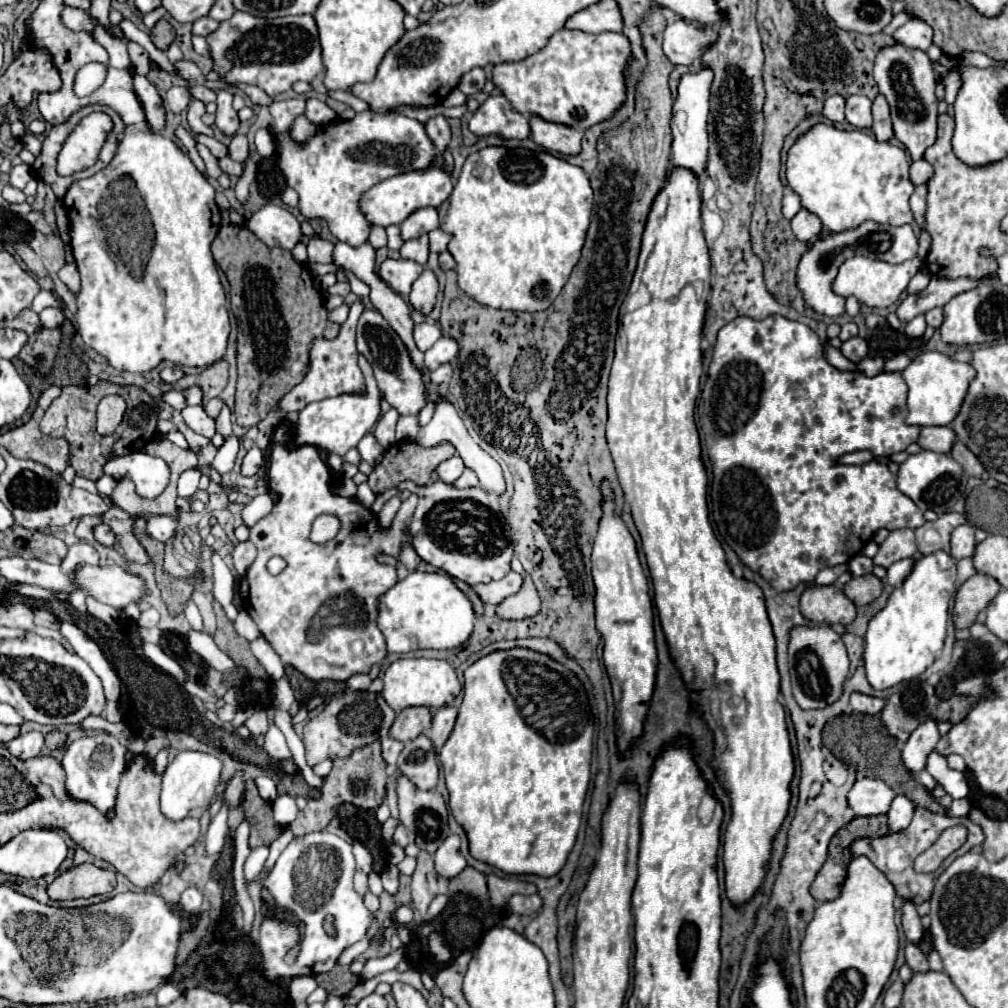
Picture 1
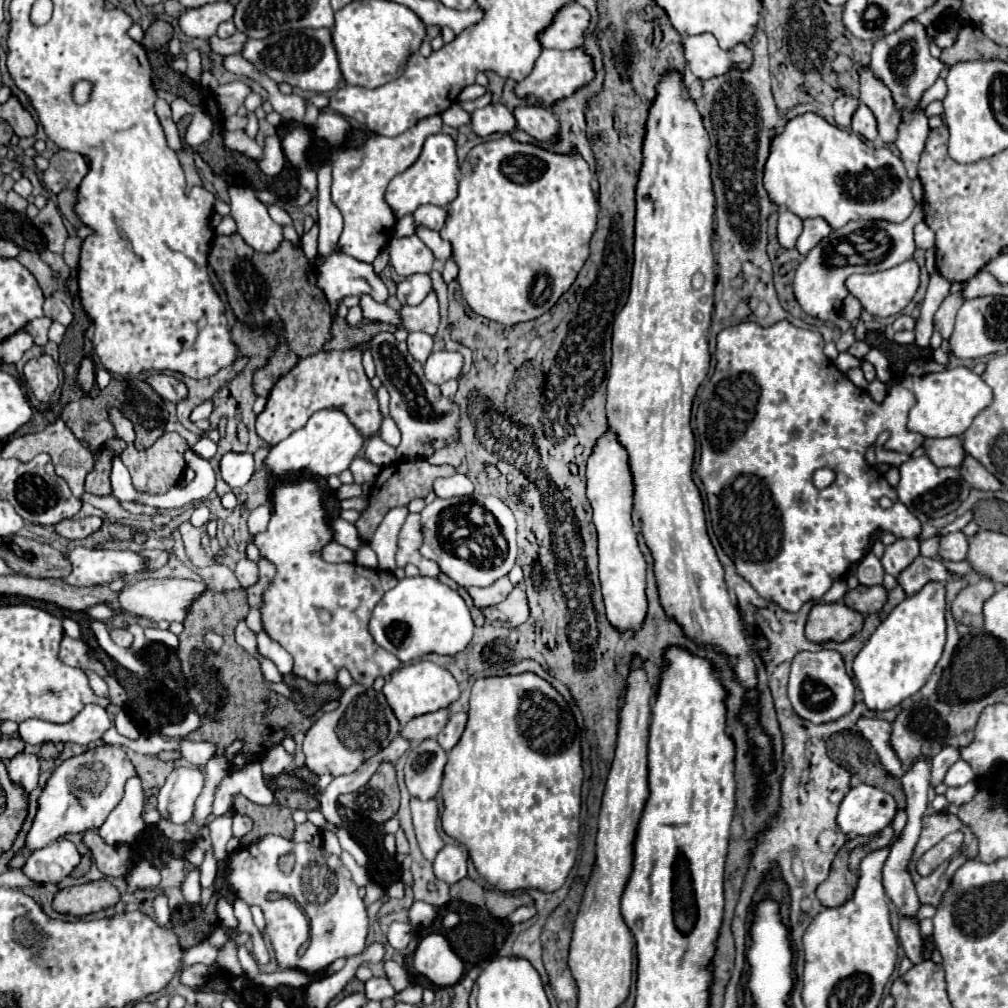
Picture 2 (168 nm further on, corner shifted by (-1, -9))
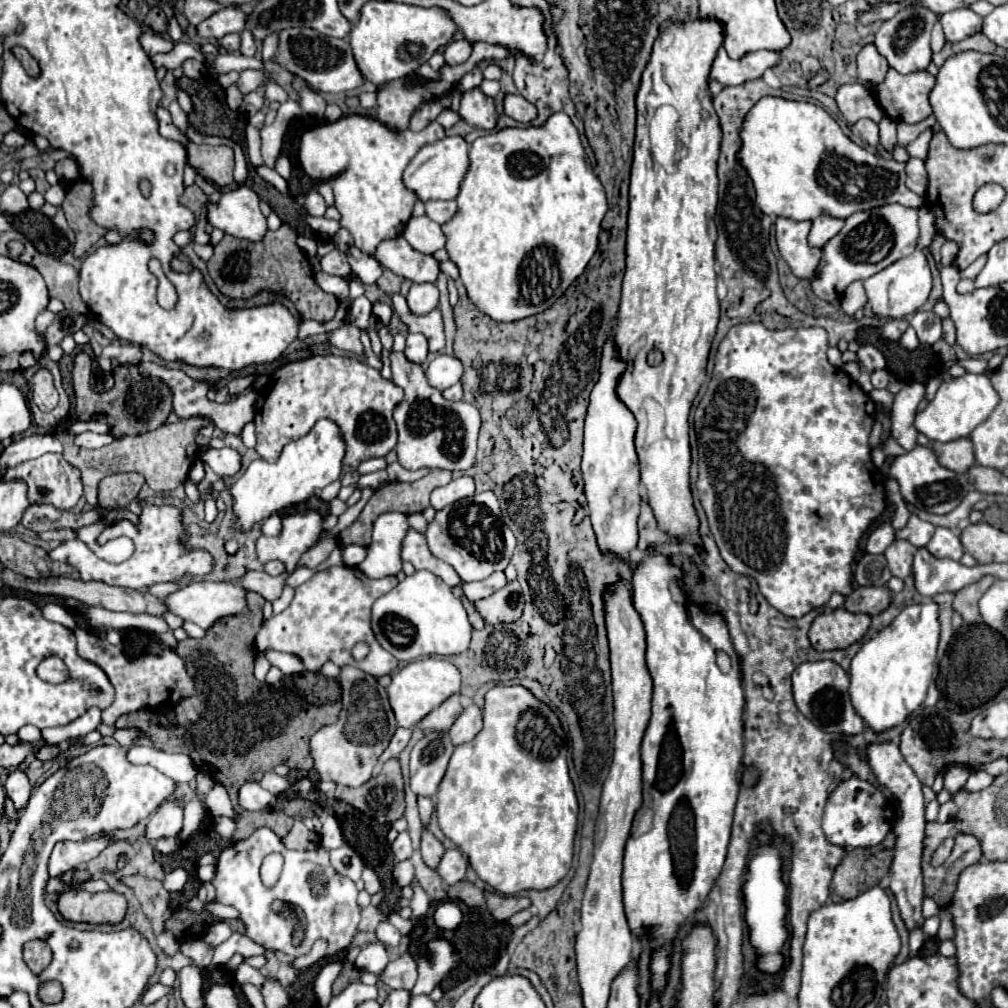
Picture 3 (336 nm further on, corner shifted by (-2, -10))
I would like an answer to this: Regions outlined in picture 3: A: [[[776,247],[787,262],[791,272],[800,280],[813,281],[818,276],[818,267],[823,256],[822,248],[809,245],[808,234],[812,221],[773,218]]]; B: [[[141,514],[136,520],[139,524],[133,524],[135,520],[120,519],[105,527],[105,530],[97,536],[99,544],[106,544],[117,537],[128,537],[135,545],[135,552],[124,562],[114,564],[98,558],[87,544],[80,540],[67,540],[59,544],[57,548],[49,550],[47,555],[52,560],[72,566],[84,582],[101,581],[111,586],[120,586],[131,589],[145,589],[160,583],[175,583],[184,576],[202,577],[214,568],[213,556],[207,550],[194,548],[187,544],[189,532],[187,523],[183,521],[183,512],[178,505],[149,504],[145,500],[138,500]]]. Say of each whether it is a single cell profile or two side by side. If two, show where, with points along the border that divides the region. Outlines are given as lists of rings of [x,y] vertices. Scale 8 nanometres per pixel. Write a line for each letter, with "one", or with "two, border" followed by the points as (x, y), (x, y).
A: one
B: one

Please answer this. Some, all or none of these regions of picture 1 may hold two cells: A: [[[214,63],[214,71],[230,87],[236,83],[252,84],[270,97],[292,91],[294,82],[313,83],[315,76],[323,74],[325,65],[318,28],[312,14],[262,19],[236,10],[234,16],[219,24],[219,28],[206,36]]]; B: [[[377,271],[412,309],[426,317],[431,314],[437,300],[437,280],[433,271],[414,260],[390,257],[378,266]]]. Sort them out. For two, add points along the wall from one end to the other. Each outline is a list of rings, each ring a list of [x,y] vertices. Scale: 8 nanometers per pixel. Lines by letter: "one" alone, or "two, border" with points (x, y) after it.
A: one
B: two, border (424, 267), (421, 274), (412, 284), (407, 299)

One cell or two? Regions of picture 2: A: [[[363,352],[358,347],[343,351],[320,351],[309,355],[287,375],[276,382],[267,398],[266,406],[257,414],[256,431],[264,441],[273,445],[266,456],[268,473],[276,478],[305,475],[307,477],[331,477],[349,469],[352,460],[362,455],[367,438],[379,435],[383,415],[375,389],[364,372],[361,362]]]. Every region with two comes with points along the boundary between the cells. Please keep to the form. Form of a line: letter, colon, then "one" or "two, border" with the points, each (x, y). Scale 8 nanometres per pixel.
A: two, border (367, 437), (339, 408), (321, 408), (299, 428), (273, 446)

